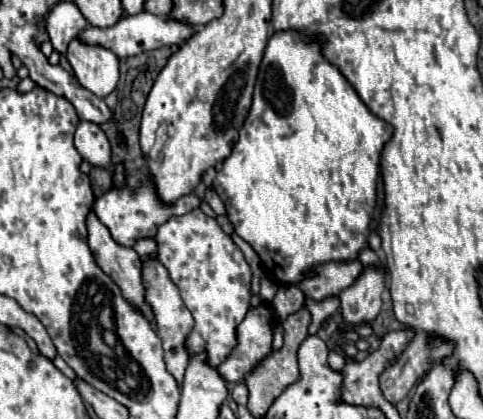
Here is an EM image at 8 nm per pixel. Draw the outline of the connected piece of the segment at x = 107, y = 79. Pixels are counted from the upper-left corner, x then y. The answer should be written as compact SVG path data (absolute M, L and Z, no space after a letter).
M72 40L66 52L74 78L98 98L106 98L118 84L118 56L100 46L86 46Z

